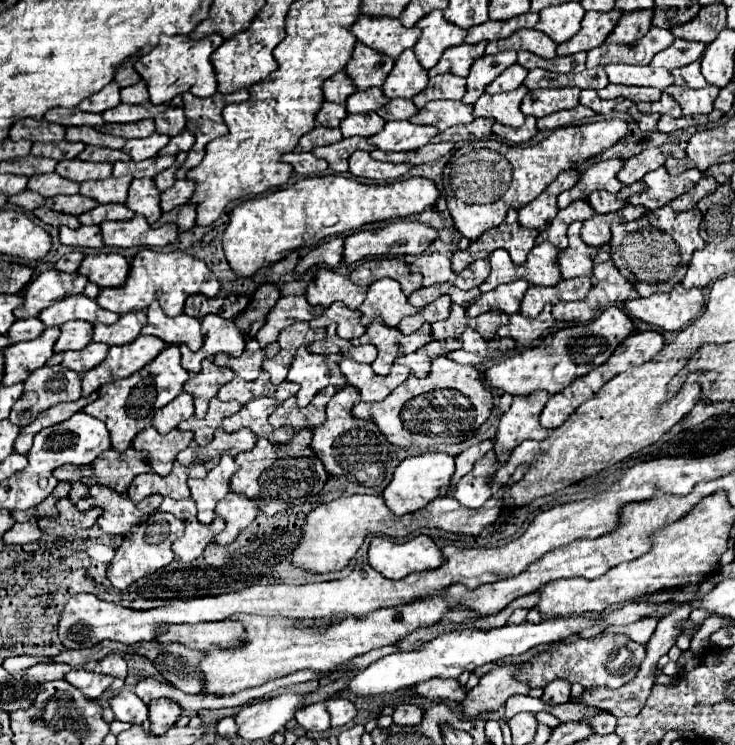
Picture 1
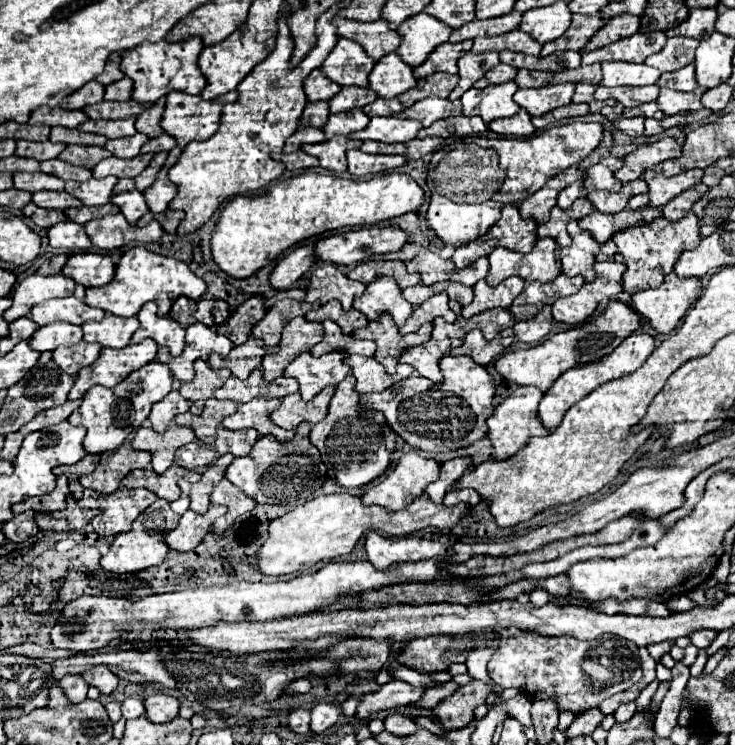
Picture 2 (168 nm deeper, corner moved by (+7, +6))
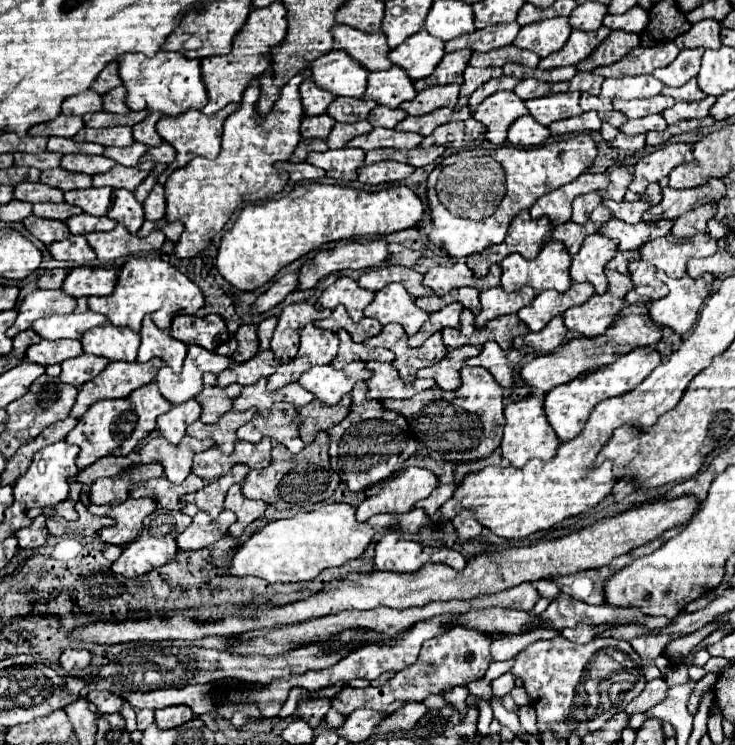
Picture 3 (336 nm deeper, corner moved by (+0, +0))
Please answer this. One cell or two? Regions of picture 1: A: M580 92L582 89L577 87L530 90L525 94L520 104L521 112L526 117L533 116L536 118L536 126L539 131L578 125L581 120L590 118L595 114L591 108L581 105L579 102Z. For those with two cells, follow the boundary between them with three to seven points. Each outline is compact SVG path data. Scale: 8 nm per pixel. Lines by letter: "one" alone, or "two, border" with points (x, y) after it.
A: two, border (580, 103), (558, 111), (536, 119)

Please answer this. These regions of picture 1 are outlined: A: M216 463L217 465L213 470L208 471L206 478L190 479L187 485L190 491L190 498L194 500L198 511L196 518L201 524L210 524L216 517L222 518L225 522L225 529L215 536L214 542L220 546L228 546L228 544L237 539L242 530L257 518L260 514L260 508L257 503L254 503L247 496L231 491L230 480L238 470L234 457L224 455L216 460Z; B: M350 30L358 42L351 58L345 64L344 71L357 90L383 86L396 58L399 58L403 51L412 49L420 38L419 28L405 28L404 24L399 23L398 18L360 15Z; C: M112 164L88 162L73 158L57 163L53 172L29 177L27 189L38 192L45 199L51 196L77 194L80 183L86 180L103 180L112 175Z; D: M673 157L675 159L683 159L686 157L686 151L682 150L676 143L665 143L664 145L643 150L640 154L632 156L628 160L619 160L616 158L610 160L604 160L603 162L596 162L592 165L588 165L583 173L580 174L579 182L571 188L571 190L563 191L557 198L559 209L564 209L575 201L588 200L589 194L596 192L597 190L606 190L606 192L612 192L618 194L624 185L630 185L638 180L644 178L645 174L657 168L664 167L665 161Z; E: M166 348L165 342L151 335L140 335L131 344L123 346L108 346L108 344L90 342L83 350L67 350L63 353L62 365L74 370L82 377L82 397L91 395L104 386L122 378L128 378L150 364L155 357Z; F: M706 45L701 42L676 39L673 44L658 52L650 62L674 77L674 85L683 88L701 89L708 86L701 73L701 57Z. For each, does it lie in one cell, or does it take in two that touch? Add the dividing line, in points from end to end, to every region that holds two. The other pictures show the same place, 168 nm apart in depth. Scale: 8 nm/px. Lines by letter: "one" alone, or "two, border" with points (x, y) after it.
A: two, border (230, 490), (216, 504), (214, 508), (216, 516)
B: two, border (358, 42), (361, 41), (375, 51), (383, 53), (394, 60)
C: two, border (53, 171), (66, 177), (79, 183)
D: two, border (624, 161), (616, 175), (616, 178), (623, 185)
E: two, border (110, 347), (107, 350), (106, 356), (82, 377)
F: two, border (700, 58), (685, 65), (670, 71)

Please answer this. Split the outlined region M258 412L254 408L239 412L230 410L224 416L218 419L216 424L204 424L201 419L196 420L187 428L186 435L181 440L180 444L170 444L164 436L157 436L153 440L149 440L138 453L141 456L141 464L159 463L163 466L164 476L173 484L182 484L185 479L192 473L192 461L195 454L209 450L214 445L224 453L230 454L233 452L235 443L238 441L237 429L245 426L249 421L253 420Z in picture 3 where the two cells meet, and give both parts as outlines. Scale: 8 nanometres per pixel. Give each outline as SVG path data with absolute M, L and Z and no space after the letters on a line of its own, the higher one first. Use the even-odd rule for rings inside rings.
M254 408L244 412L231 409L216 424L204 424L201 419L196 420L187 428L186 435L197 439L210 438L224 454L230 454L238 441L237 429L245 426L256 415L258 412Z
M185 435L180 444L170 444L164 436L149 440L138 453L141 464L159 463L163 466L164 476L173 484L182 484L192 473L195 454L214 446L210 438L197 439Z

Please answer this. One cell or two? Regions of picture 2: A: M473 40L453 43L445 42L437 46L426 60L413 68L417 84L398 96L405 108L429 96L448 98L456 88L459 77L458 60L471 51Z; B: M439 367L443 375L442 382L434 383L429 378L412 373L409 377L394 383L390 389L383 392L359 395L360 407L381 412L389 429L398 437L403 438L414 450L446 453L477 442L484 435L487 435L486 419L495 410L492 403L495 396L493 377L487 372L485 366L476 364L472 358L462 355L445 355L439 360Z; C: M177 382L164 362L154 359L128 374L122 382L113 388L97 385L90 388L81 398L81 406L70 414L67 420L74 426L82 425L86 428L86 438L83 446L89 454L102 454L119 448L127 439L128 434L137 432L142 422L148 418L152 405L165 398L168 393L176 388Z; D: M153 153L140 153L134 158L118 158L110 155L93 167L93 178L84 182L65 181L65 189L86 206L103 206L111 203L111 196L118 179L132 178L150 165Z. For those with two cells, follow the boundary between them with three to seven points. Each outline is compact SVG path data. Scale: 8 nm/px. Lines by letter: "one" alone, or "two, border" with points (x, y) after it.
A: two, border (456, 74), (446, 71), (433, 71), (417, 80)
B: one
C: one
D: two, border (93, 178), (100, 178), (108, 174), (119, 178)

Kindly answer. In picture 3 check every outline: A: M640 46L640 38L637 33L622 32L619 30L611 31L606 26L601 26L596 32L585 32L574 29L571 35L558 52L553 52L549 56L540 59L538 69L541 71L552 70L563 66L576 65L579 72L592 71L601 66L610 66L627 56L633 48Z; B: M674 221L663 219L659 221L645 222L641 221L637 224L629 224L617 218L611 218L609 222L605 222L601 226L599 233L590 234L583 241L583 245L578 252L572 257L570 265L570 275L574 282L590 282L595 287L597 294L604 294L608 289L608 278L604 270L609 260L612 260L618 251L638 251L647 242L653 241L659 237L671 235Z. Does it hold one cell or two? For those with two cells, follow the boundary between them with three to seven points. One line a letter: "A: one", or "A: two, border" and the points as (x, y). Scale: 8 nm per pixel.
A: two, border (611, 31), (585, 59), (576, 65)
B: two, border (599, 233), (614, 238), (617, 241), (619, 250)

